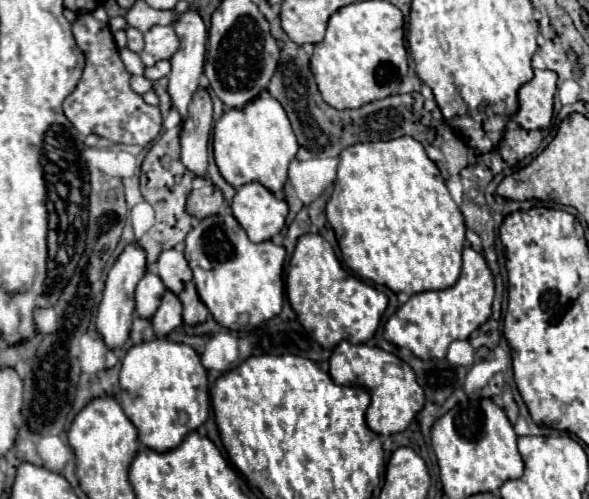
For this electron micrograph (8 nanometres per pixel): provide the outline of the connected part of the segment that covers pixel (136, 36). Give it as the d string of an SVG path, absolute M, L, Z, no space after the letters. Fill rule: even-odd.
M127 28L127 48L133 52L141 52L143 50L143 34L135 28Z

